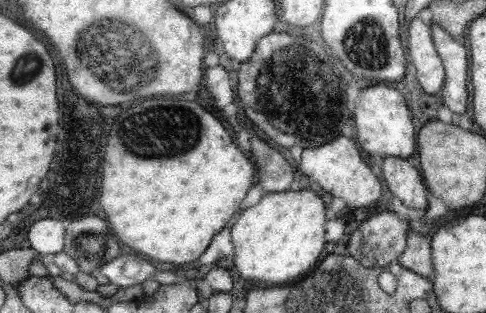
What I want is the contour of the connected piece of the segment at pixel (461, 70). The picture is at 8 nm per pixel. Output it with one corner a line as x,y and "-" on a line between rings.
433,24
435,44
443,64
447,66
447,83
442,92
443,105
456,114
464,114
468,106
468,50
458,44
447,29

